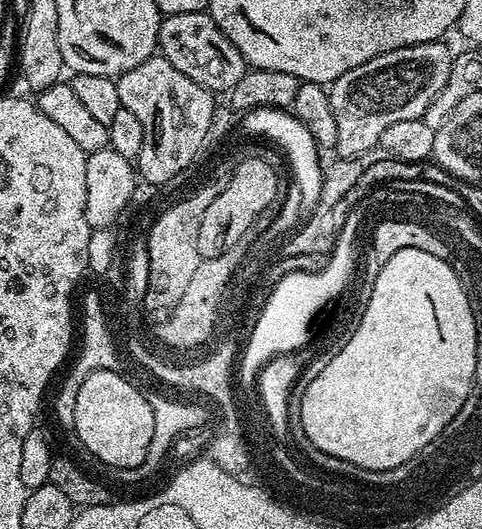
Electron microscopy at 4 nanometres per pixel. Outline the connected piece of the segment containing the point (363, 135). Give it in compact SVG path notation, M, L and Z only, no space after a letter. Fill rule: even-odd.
M443 39L431 40L378 54L370 58L370 62L354 66L354 70L346 70L346 74L332 81L328 97L330 110L334 110L335 151L341 157L361 156L377 147L382 130L388 129L393 122L423 117L426 106L438 98L438 90L442 90L446 78L450 78L454 52L444 43Z

